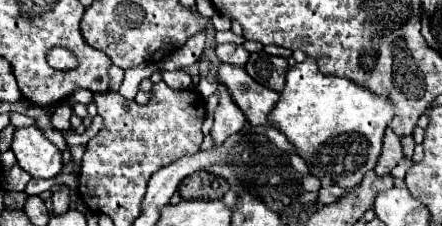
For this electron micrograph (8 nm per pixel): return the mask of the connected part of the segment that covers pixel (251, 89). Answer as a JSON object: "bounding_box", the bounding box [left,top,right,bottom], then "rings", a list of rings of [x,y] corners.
{"bounding_box":[217,62,277,126],"rings":[[[219,62],[217,66],[217,82],[223,84],[233,98],[233,102],[241,108],[251,126],[267,126],[265,122],[273,102],[277,102],[277,92],[255,82],[243,68]]]}

